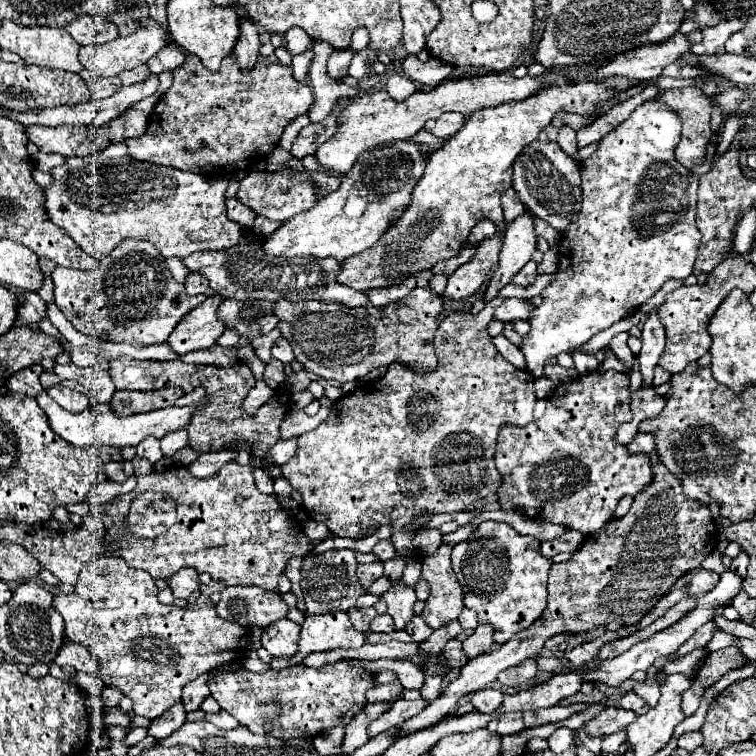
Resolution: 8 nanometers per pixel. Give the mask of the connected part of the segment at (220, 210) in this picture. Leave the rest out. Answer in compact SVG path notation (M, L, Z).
M96 155L68 157L62 167L52 169L52 177L52 187L44 191L48 217L58 227L64 227L74 243L94 259L106 257L114 249L114 245L124 239L146 239L158 249L162 257L184 259L194 251L226 251L242 237L246 237L246 231L226 215L224 193L232 181L230 177L204 179L204 175L150 165L128 157L100 161Z

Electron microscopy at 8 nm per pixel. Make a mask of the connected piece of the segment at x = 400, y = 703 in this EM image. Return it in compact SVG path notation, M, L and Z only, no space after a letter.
M398 699L392 703L390 711L386 711L382 717L378 717L376 721L370 723L368 731L370 731L370 737L382 733L382 731L388 731L392 729L394 725L400 725L402 721L418 715L422 709L426 709L428 701L424 699L416 699L416 701L406 701L406 699Z

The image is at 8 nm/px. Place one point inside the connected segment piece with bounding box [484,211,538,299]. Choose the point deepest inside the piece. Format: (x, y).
(519, 243)

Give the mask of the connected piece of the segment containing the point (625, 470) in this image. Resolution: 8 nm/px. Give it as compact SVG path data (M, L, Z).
M604 371L604 373L586 373L586 375L580 375L568 383L562 383L554 389L554 395L548 397L546 401L546 413L542 419L534 421L534 423L528 423L524 427L518 427L518 425L502 425L500 427L500 433L498 433L498 443L496 443L496 455L494 455L494 461L496 461L496 469L500 471L502 475L502 485L498 489L498 501L502 505L504 511L518 511L526 517L532 517L532 519L544 519L544 521L550 521L550 523L558 523L558 525L566 525L570 529L576 529L584 535L590 535L598 529L602 529L602 525L606 525L614 511L616 511L616 505L618 501L624 497L624 495L636 495L638 491L642 491L648 483L650 483L650 463L648 463L648 457L644 455L630 455L628 449L624 445L614 445L614 433L616 429L624 423L624 421L630 421L632 419L632 413L630 413L630 391L628 391L628 377L620 371Z

